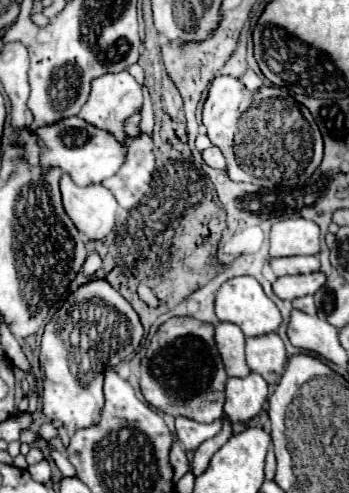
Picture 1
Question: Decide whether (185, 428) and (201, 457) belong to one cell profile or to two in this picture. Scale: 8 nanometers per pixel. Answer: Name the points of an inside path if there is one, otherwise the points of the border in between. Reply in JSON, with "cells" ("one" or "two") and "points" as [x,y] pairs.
{"cells":"two","points":[[191,454],[196,452],[196,449],[204,441],[215,437],[221,431],[222,420]]}

